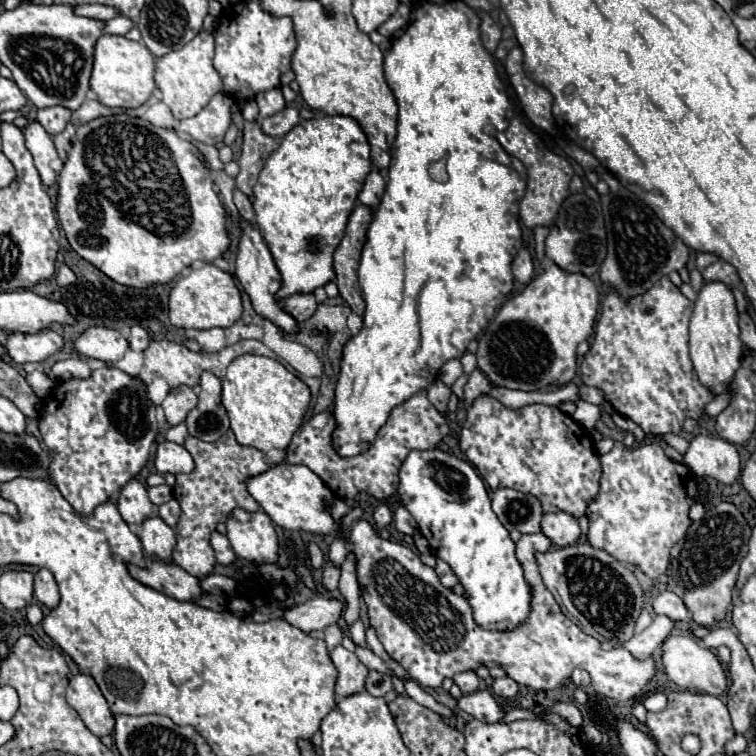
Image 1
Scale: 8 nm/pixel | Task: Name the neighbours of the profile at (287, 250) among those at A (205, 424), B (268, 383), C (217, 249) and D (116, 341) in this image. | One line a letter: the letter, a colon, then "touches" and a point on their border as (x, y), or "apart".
A: apart
B: apart
C: apart
D: apart

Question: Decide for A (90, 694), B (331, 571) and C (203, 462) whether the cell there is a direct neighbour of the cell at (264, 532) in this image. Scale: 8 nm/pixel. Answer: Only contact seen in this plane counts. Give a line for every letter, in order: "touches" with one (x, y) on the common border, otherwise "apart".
A: apart
B: apart
C: touches (241, 508)

